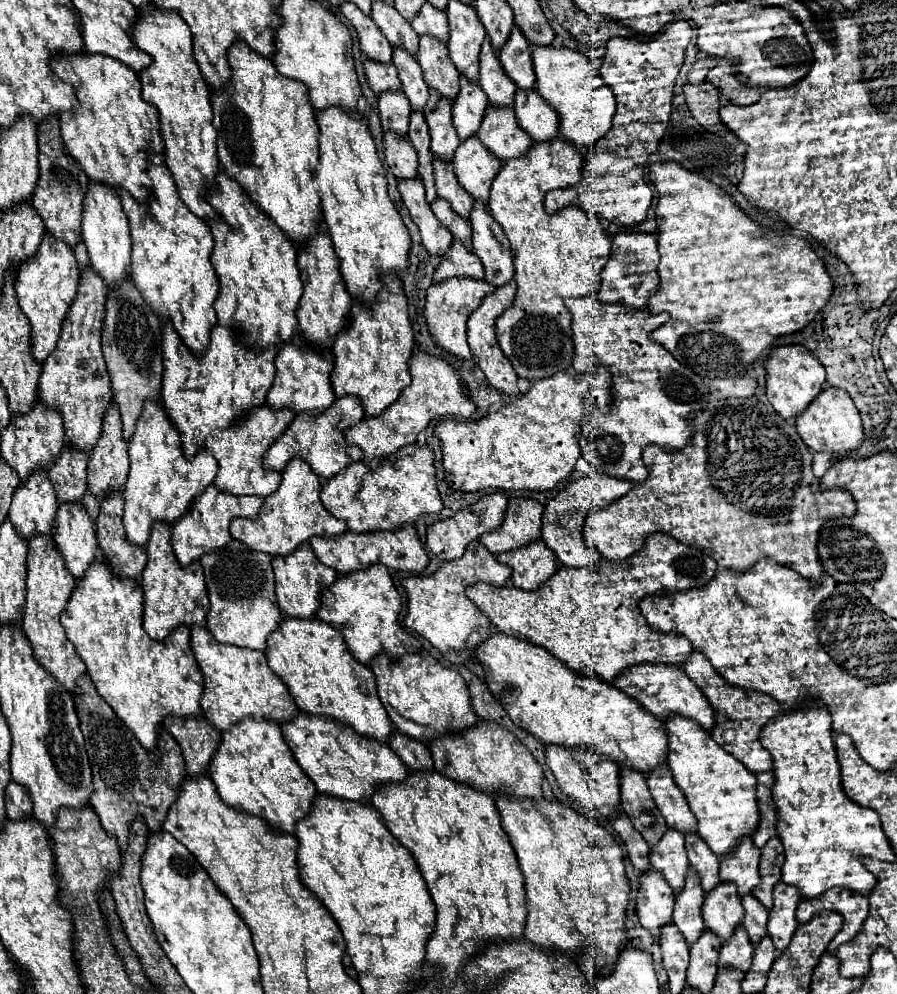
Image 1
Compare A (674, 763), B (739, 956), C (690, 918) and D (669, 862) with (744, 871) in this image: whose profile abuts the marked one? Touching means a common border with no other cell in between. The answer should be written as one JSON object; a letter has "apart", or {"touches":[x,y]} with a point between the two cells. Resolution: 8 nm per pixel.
{"A":{"touches":[735,846]},"B":"apart","C":"apart","D":"apart"}

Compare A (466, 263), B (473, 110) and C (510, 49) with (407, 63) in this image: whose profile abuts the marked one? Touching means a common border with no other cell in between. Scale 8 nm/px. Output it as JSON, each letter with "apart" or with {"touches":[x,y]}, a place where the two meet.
{"A":"apart","B":"apart","C":"apart"}

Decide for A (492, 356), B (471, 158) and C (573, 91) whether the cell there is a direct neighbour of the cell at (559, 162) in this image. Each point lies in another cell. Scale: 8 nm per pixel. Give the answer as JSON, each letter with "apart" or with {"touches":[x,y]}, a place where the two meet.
{"A":{"touches":[495,331]},"B":{"touches":[492,182]},"C":{"touches":[569,142]}}

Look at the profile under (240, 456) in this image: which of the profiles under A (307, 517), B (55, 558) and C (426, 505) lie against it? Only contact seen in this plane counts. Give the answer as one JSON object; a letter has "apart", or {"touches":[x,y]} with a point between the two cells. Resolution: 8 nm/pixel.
{"A":{"touches":[276,488]},"B":"apart","C":"apart"}

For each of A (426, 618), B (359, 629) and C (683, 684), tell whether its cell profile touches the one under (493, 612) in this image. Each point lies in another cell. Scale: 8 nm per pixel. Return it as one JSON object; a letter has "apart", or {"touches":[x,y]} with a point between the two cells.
{"A":{"touches":[476,604]},"B":"apart","C":{"touches":[645,662]}}

